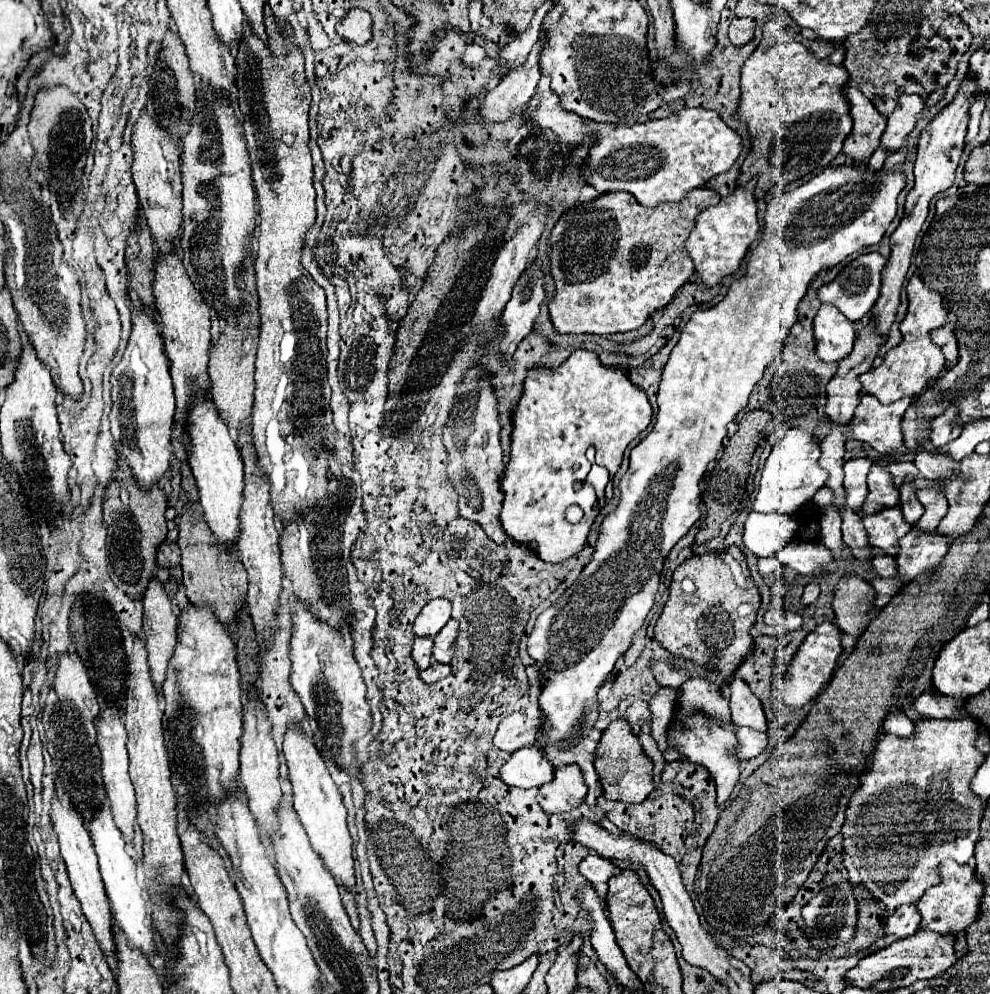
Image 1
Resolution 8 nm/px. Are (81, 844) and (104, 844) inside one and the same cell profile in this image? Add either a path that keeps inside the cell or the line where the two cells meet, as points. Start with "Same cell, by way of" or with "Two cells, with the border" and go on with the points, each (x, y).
Two cells, with the border (85, 822), (85, 828), (88, 830), (96, 855), (98, 856), (99, 870), (104, 887), (106, 888), (106, 895), (109, 899)

